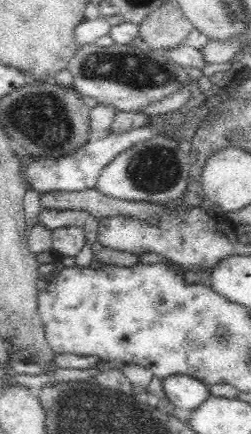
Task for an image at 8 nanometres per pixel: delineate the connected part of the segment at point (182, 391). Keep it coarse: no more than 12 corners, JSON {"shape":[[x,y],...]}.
{"shape":[[187,375],[162,378],[174,408],[196,409],[208,384]]}

